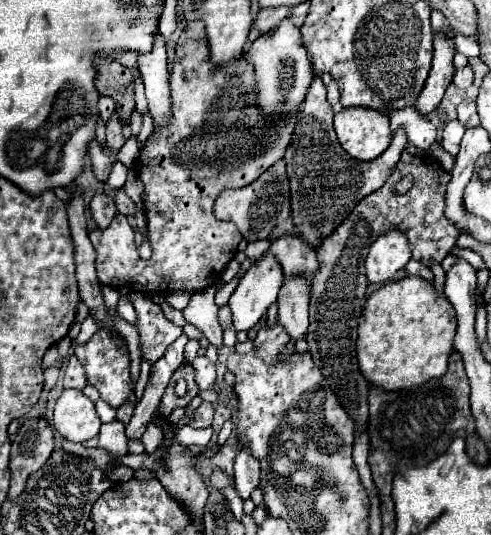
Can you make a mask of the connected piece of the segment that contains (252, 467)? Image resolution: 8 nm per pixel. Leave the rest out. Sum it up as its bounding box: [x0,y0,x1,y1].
[235,448,259,500]

